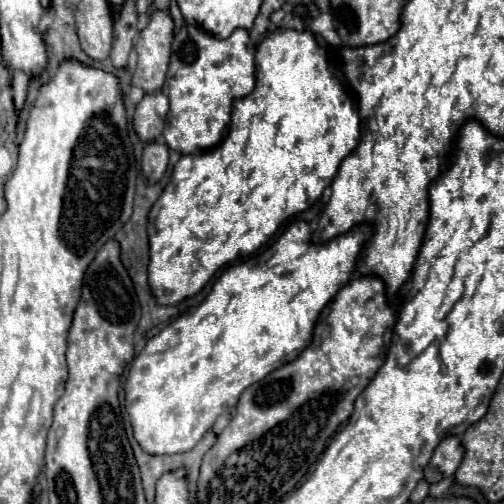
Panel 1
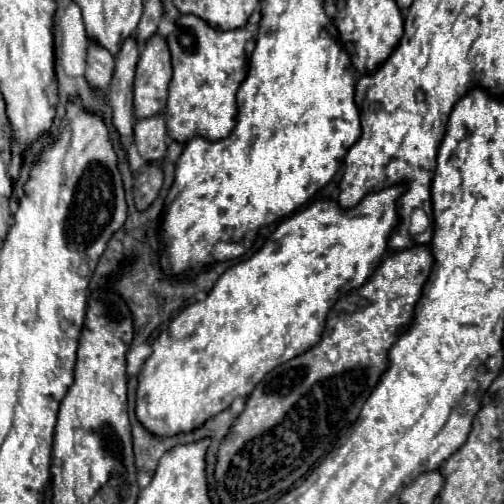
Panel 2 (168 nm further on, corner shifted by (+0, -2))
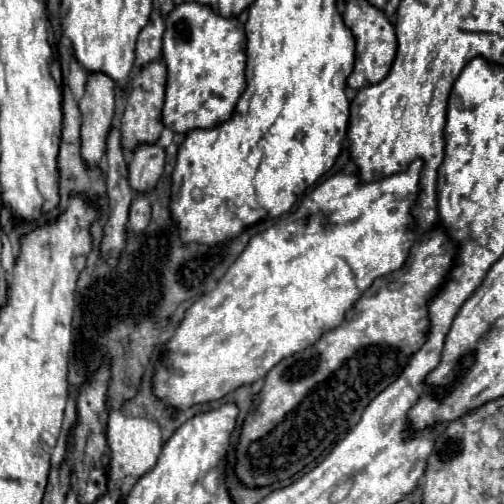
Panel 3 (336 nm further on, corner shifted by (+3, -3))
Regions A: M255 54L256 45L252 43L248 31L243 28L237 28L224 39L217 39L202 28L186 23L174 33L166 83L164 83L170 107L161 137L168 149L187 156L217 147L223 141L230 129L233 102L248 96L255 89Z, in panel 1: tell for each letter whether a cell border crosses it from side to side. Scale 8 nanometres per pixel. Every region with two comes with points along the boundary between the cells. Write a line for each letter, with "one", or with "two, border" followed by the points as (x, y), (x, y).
A: one

